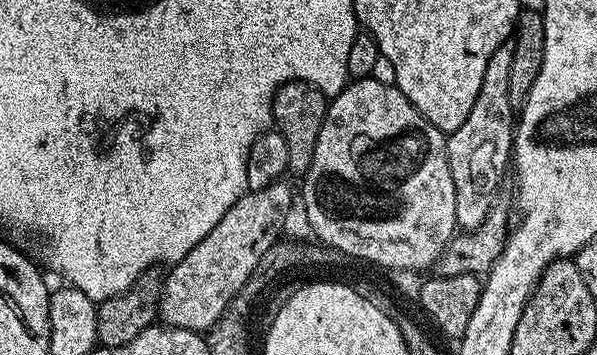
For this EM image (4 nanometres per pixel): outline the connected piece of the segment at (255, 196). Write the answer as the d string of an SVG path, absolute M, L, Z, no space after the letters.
M281 180L266 188L245 192L234 204L234 208L230 208L230 212L226 212L226 216L222 216L214 228L210 228L208 235L198 240L198 244L194 244L194 248L190 248L190 252L186 252L186 256L182 256L182 260L169 269L172 270L169 274L163 275L158 311L159 321L163 325L207 332L228 311L232 301L241 293L240 289L248 286L249 276L256 273L268 249L281 241L280 233L292 214L292 194L294 198L294 190L286 183Z

